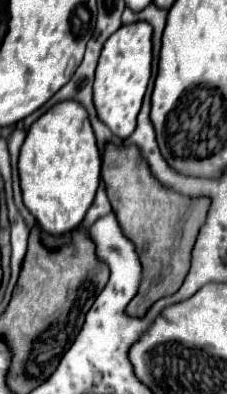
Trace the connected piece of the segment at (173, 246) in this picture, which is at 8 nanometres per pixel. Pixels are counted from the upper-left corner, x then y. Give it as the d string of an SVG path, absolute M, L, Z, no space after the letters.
M113 145L105 147L103 181L113 213L119 221L119 227L123 235L135 245L141 261L143 271L141 271L139 291L125 309L129 317L141 319L155 301L173 295L181 287L189 271L191 249L207 217L209 199L207 197L189 199L161 187L151 177L147 163L143 163L143 157L135 147L113 147Z

